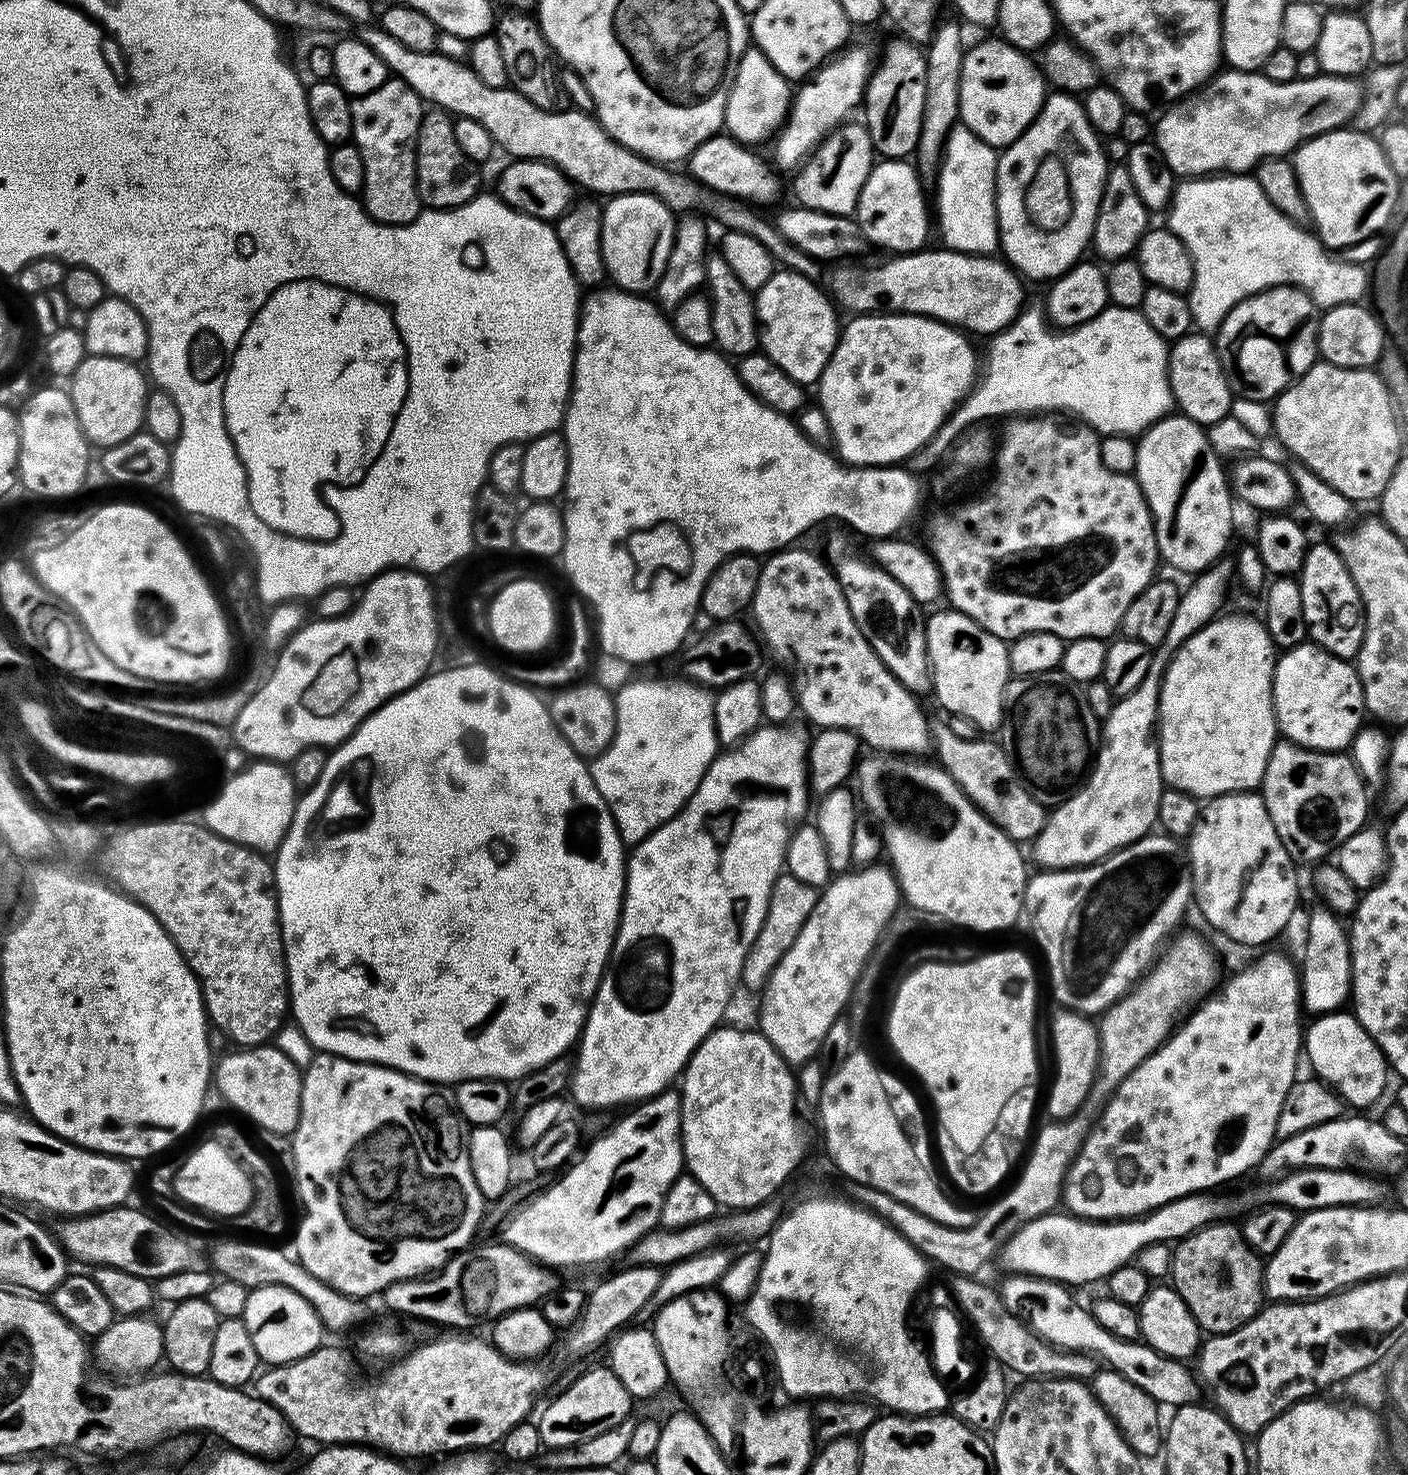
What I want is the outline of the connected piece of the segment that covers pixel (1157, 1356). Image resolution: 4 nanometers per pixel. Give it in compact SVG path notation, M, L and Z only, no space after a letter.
M1019 1274L1009 1275L1007 1279L998 1288L1004 1305L1049 1344L1066 1348L1069 1352L1086 1352L1099 1358L1107 1367L1130 1378L1134 1386L1142 1386L1142 1390L1146 1390L1146 1394L1150 1394L1150 1398L1154 1398L1161 1406L1191 1404L1201 1399L1202 1385L1197 1373L1185 1361L1164 1356L1143 1342L1114 1338L1110 1330L1102 1330L1102 1326L1098 1326L1085 1305L1083 1308L1076 1304L1075 1298L1068 1293L1071 1291L1065 1285L1058 1284L1055 1280L1040 1280L1036 1276Z

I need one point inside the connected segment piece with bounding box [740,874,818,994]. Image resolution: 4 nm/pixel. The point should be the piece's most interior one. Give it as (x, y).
(790, 903)

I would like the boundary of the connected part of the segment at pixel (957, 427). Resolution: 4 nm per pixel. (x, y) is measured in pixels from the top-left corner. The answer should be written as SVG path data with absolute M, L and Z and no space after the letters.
M1031 306L1025 307L1023 311L1021 311L1020 315L1017 316L1015 322L1012 323L1012 325L1008 328L1004 328L1001 332L997 332L995 336L991 337L987 341L988 344L988 357L983 357L982 360L982 371L979 373L978 379L972 389L971 392L968 393L968 395L965 397L963 403L960 404L960 407L956 409L955 412L952 413L951 416L949 416L948 421L944 423L944 427L942 429L943 435L948 436L956 436L959 437L961 433L960 431L963 430L963 428L971 429L973 426L971 424L976 424L979 422L979 420L988 420L991 418L991 416L1004 416L1003 418L1019 418L1025 414L1060 414L1056 412L1069 412L1069 417L1075 418L1077 421L1083 422L1088 425L1089 428L1092 429L1093 432L1097 434L1103 434L1106 436L1130 436L1133 438L1139 437L1141 434L1148 429L1149 426L1151 426L1154 422L1158 422L1163 416L1169 415L1173 411L1174 408L1174 401L1172 398L1172 387L1170 386L1170 382L1168 381L1168 353L1170 351L1170 344L1169 341L1164 340L1160 335L1158 334L1158 330L1154 330L1154 326L1150 326L1150 322L1146 322L1146 318L1142 313L1140 313L1137 309L1134 308L1118 308L1115 306L1109 306L1107 308L1103 308L1103 310L1100 311L1100 313L1097 314L1094 318L1090 318L1090 322L1086 322L1085 324L1079 324L1076 328L1065 328L1063 330L1057 330L1055 327L1052 327L1049 325L1043 311L1039 307L1031 308Z

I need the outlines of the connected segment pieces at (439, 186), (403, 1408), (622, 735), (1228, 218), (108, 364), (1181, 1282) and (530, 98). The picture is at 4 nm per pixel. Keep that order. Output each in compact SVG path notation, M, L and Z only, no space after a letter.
M443 110L425 111L416 139L416 189L421 205L432 210L457 208L470 202L481 191L477 165L458 146L454 138L454 120Z
M444 1334L441 1340L432 1340L429 1344L424 1344L421 1348L416 1348L412 1353L401 1355L395 1362L389 1363L388 1368L377 1380L368 1380L365 1384L356 1384L352 1377L352 1360L340 1348L327 1348L321 1346L315 1348L310 1354L298 1358L289 1364L278 1364L268 1366L257 1375L254 1381L255 1395L260 1399L270 1402L282 1415L288 1419L288 1426L297 1437L305 1436L308 1440L317 1440L317 1445L327 1446L330 1444L363 1444L369 1448L377 1449L387 1455L397 1458L409 1458L408 1456L432 1456L435 1452L439 1454L455 1454L465 1450L484 1450L489 1446L491 1440L503 1441L504 1435L509 1428L529 1419L528 1411L532 1408L532 1399L539 1394L547 1382L548 1376L539 1368L536 1362L517 1362L508 1359L501 1354L487 1339L479 1340L476 1334Z
M687 678L679 679L672 680L669 684L664 680L638 680L634 684L622 685L620 693L617 691L614 696L616 701L616 729L614 730L614 738L610 742L610 746L606 746L604 753L601 756L595 757L590 764L594 786L598 786L598 794L602 794L606 806L614 818L618 834L626 846L635 846L642 843L650 834L654 834L654 830L658 830L670 818L677 816L686 806L688 799L694 794L694 790L698 790L706 770L718 755L718 741L716 738L716 727L714 726L714 702L716 698L713 689L705 688L704 685L695 683Z
M1213 174L1209 177L1181 179L1173 188L1167 214L1167 227L1186 246L1194 266L1194 278L1186 295L1192 323L1201 333L1218 332L1226 314L1237 302L1264 292L1267 288L1277 288L1283 284L1300 288L1320 310L1363 301L1369 291L1369 273L1348 260L1335 260L1332 257L1335 255L1321 244L1319 236L1307 227L1304 229L1304 226L1273 206L1253 175Z
M85 355L82 366L70 378L70 395L78 422L89 445L103 450L118 442L126 442L144 428L144 404L148 401L149 381L130 360L119 360L109 356Z
M1207 1224L1172 1248L1170 1286L1194 1314L1201 1333L1222 1335L1246 1326L1265 1307L1264 1266L1237 1225Z
M508 10L497 15L494 35L498 47L502 50L502 59L506 65L508 83L526 102L534 102L538 110L547 112L567 112L570 108L568 95L560 84L558 57L546 42L540 25L527 11Z

